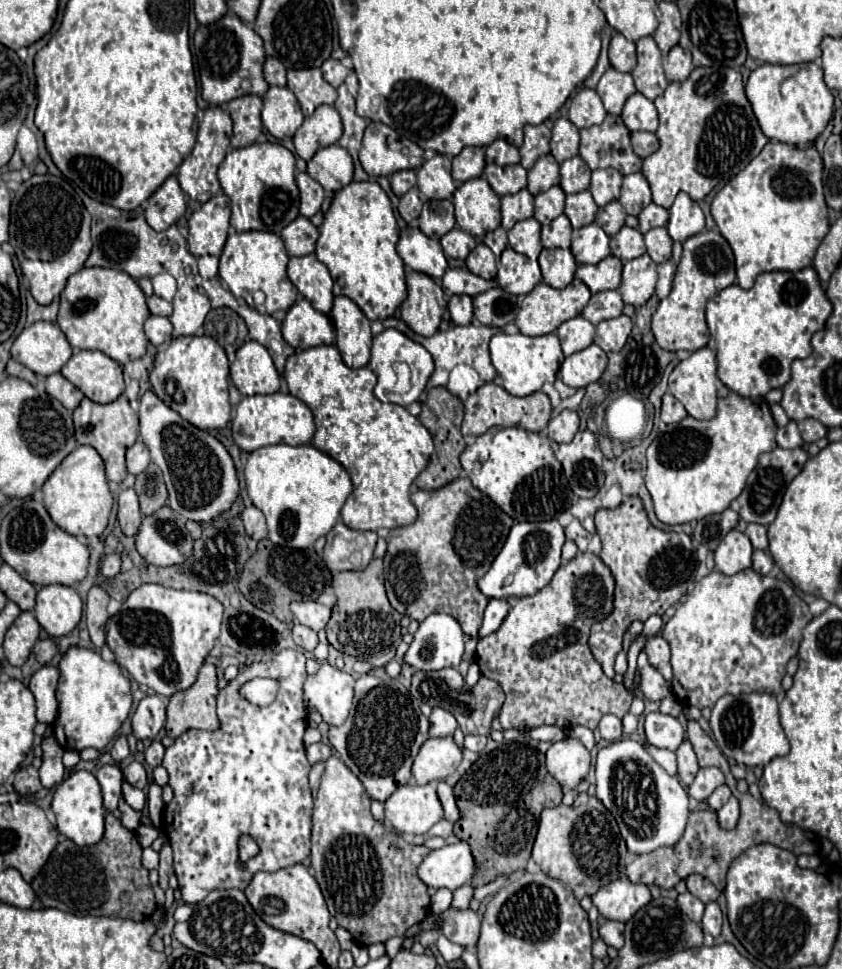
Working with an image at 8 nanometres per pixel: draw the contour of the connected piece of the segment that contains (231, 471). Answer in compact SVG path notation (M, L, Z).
M151 389L141 397L139 429L141 439L151 451L151 459L163 471L171 509L191 521L203 523L231 507L239 493L239 479L231 455L213 435L181 419L181 415L167 407Z

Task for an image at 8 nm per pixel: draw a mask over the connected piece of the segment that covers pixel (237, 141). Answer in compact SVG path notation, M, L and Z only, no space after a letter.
M243 95L229 101L229 115L233 119L231 147L247 147L261 135L261 107L257 95Z

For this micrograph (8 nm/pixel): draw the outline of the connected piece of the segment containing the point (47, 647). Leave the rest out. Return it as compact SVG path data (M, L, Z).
M51 639L37 641L33 653L35 653L35 659L37 659L41 665L47 665L47 663L53 663L53 659L55 659L55 655L57 655L57 645L55 645Z

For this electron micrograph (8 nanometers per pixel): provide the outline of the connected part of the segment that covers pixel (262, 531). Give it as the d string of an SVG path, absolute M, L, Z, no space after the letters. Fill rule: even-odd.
M245 507L241 513L241 519L245 523L245 531L249 537L261 541L267 537L267 525L265 525L265 515L257 507Z

